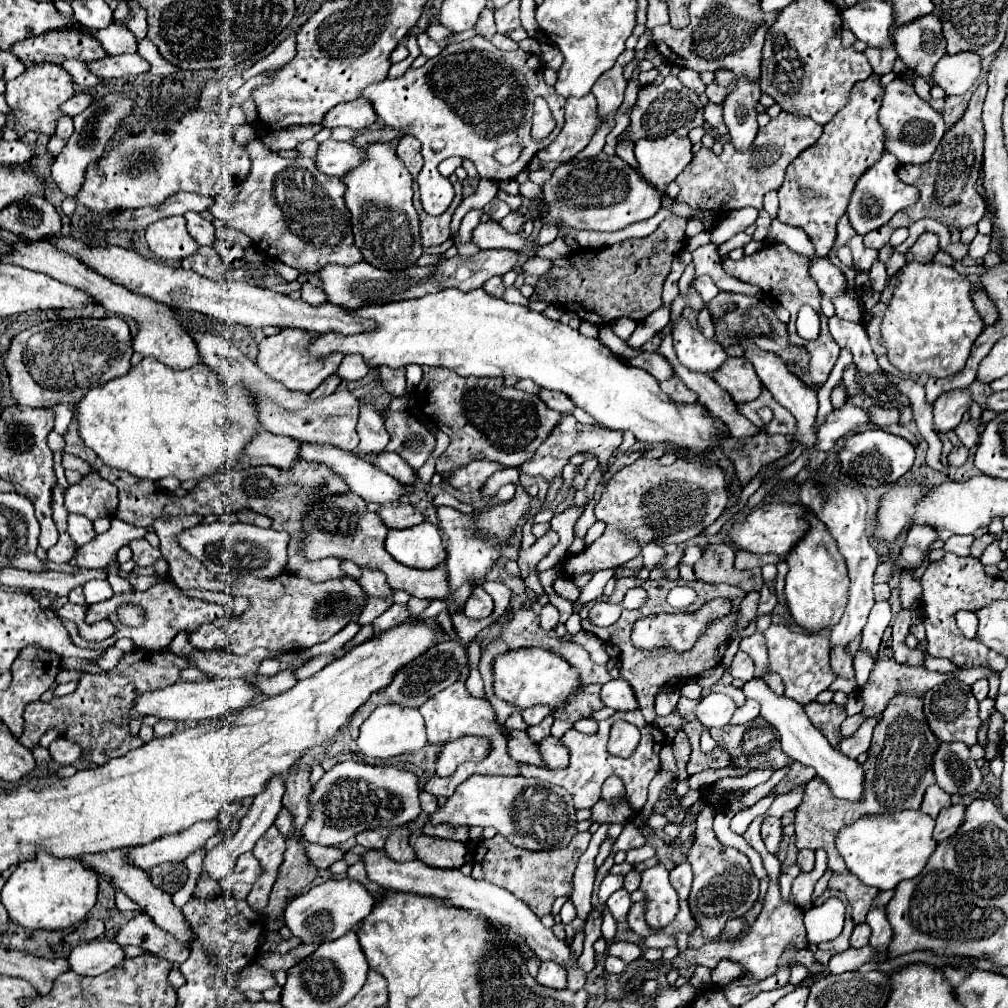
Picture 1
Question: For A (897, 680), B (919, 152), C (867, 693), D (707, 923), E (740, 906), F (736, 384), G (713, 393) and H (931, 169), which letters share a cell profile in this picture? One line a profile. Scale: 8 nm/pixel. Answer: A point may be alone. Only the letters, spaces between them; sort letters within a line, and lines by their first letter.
A C
B
D E
F
G
H

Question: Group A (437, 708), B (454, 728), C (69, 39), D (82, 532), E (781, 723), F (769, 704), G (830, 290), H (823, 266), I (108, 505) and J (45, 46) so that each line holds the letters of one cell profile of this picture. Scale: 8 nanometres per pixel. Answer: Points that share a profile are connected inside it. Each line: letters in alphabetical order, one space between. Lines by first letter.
A B
C J
D
E F
G H
I

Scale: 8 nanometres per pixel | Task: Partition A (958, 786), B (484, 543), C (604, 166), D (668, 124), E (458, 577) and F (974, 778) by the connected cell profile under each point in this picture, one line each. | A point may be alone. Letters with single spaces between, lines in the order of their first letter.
A F
B E
C
D

